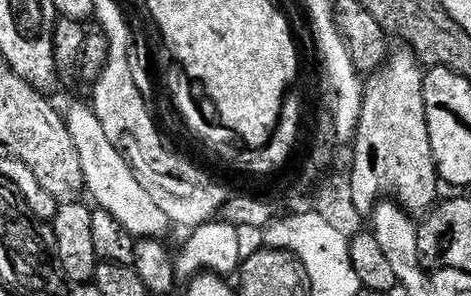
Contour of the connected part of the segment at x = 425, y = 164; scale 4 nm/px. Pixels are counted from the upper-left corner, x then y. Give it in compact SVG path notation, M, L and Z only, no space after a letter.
M409 47L389 50L386 60L365 78L366 94L360 111L358 132L352 138L354 158L349 162L350 182L348 188L352 202L363 215L373 214L378 202L389 195L411 215L425 215L438 204L440 178L436 159L432 155L432 139L428 139L428 123L424 111L422 90L423 66Z

